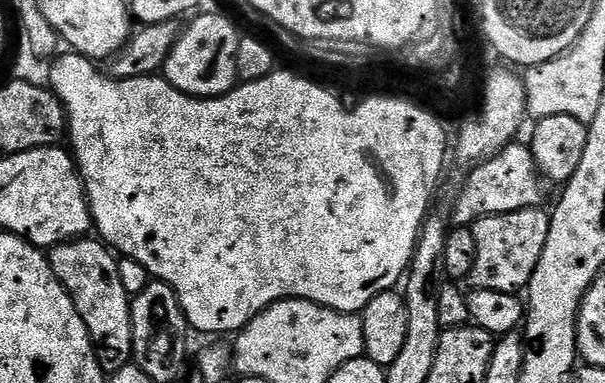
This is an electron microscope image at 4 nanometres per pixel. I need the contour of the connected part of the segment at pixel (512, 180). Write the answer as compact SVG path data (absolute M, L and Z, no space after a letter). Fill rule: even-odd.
M513 142L496 156L490 157L473 167L468 181L460 188L456 209L451 219L460 226L471 226L484 216L497 216L507 212L517 212L523 208L543 205L545 181L542 179L532 149L527 143Z

